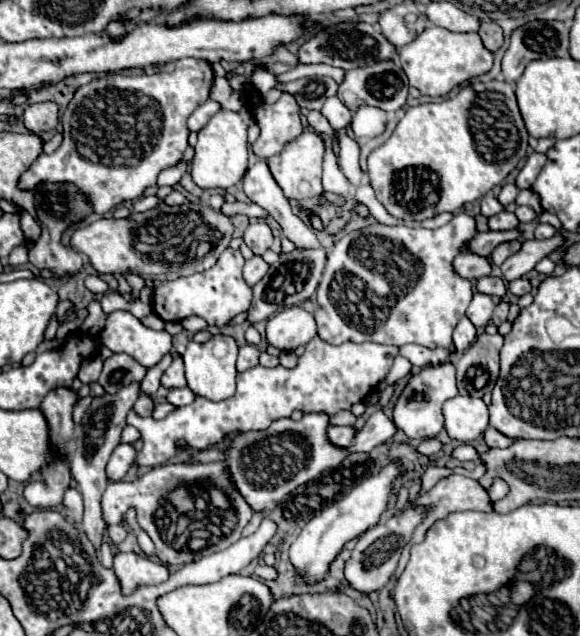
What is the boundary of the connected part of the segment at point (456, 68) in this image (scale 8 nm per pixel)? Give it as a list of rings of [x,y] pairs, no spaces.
[[[429,24],[413,42],[399,50],[403,72],[409,78],[409,84],[427,96],[445,96],[455,86],[485,74],[493,66],[493,54],[481,46],[477,32],[457,34],[439,26]]]

